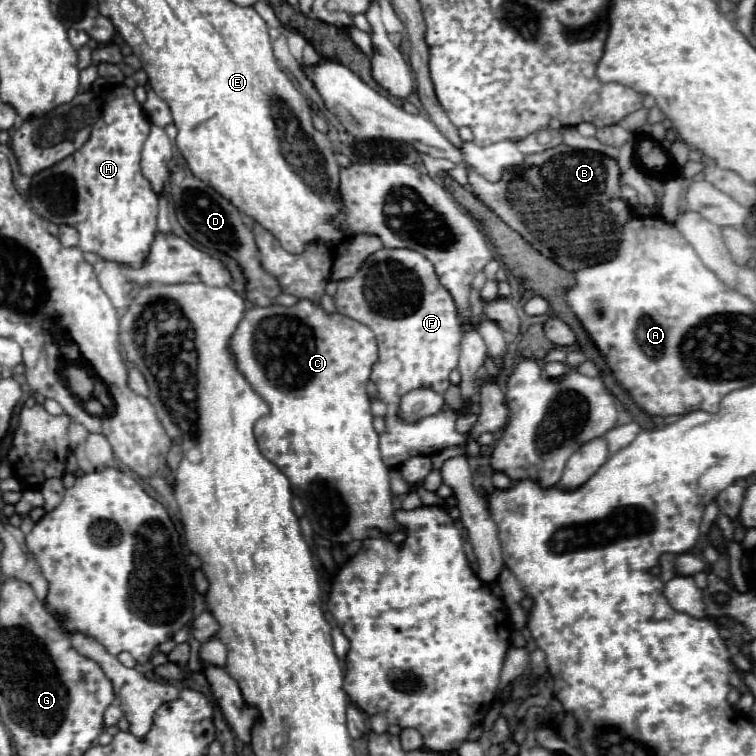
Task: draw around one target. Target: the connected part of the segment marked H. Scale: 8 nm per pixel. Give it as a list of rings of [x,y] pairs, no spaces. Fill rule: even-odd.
[[[116,87],[104,103],[92,135],[80,151],[32,177],[28,201],[32,209],[56,223],[72,225],[80,233],[78,247],[98,253],[106,261],[140,267],[156,237],[158,197],[140,171],[140,151],[148,137],[150,121],[134,99],[132,89]]]

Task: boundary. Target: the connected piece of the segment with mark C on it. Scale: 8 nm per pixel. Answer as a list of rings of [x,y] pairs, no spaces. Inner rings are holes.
[[[300,299],[292,307],[270,305],[248,309],[232,335],[232,355],[236,355],[240,373],[270,407],[270,413],[254,425],[260,453],[288,475],[292,493],[304,503],[312,529],[334,543],[390,537],[392,543],[402,545],[406,531],[394,519],[390,469],[380,457],[378,433],[372,427],[370,399],[366,393],[372,365],[378,359],[374,333],[346,315],[328,315],[322,307]]]

